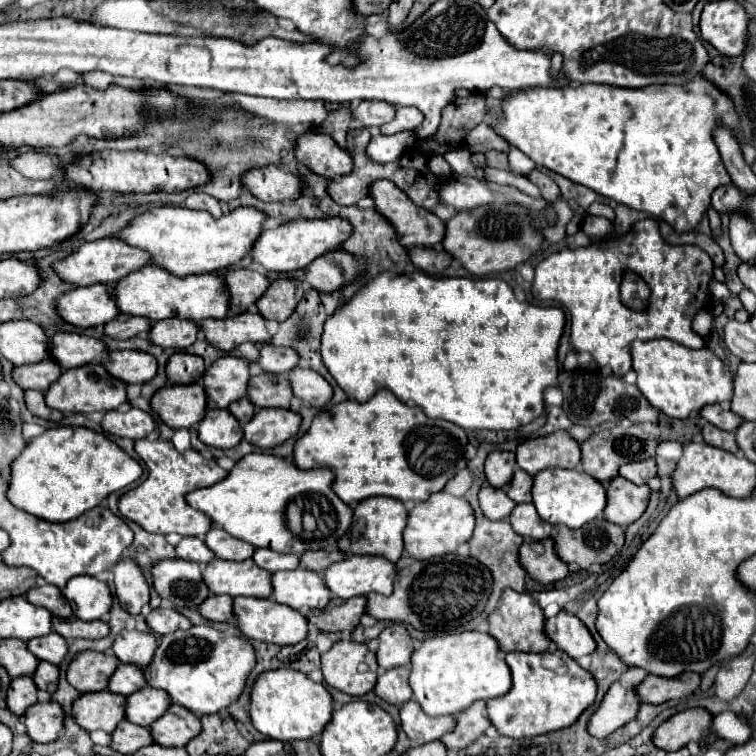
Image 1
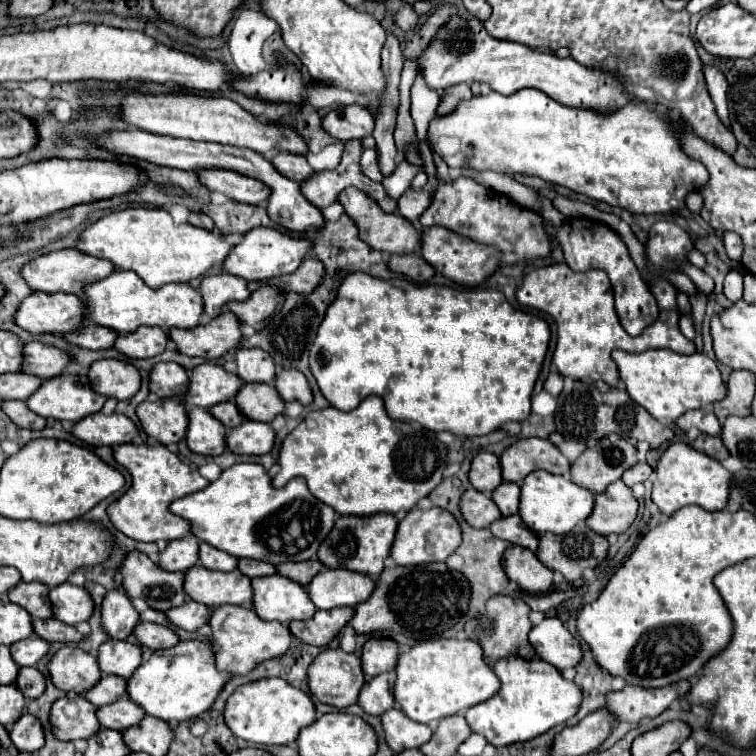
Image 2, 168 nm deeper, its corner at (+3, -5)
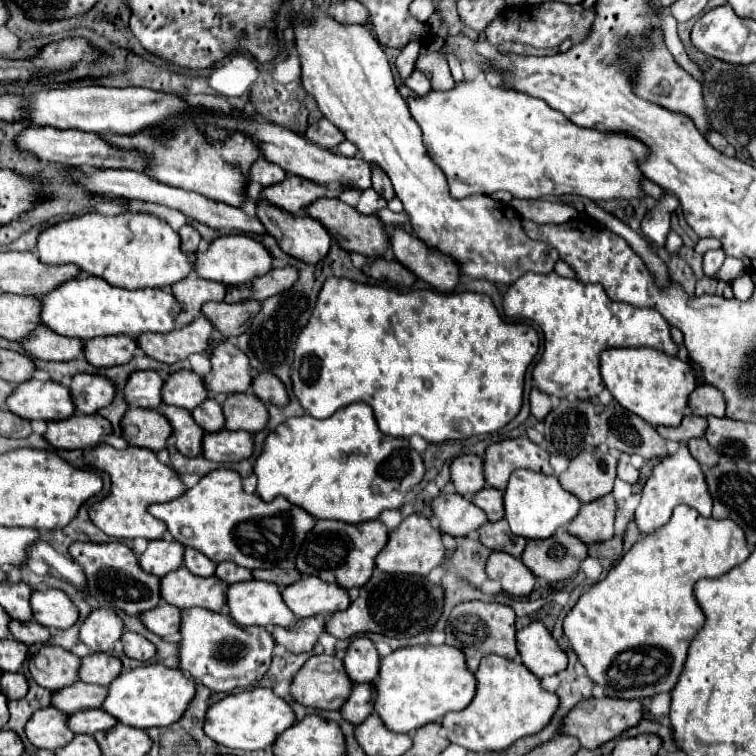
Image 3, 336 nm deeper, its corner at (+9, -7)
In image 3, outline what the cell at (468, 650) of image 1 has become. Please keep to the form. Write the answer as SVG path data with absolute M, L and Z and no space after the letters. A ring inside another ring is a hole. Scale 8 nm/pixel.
M412 645L402 647L390 653L388 657L382 657L380 661L380 679L376 683L376 713L382 717L386 727L396 733L414 733L426 723L440 721L448 711L460 711L464 709L472 697L476 695L476 679L474 673L468 671L464 653L452 645Z

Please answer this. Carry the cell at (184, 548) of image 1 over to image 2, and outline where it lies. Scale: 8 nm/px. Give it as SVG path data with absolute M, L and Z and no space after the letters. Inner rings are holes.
M186 535L182 539L170 541L164 551L160 551L158 565L164 571L180 571L184 573L186 569L194 567L198 561L198 541L194 535Z

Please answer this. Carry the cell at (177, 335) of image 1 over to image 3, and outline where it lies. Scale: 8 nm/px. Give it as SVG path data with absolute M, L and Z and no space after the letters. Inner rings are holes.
M112 335L112 337L94 337L86 341L84 359L94 367L114 367L126 365L138 353L136 339L128 335Z

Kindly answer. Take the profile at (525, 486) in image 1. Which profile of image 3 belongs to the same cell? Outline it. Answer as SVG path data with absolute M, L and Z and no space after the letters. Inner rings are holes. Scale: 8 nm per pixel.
M484 487L482 491L478 491L472 497L472 503L478 505L488 515L488 521L500 521L500 519L504 519L502 491L492 489L492 487Z

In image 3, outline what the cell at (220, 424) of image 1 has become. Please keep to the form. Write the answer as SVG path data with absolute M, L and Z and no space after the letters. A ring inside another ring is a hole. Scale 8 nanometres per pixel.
M162 407L162 413L174 429L176 449L186 457L200 457L200 437L204 437L204 429L192 421L190 411L180 407Z

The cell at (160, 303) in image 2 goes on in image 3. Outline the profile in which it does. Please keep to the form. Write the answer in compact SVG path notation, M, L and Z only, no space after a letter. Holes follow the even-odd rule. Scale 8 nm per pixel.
M80 275L64 285L56 287L52 293L42 295L42 323L54 333L66 337L88 337L100 335L130 335L138 337L140 333L168 333L176 327L176 315L180 313L180 303L172 293L162 289L120 289L108 285L102 277Z

